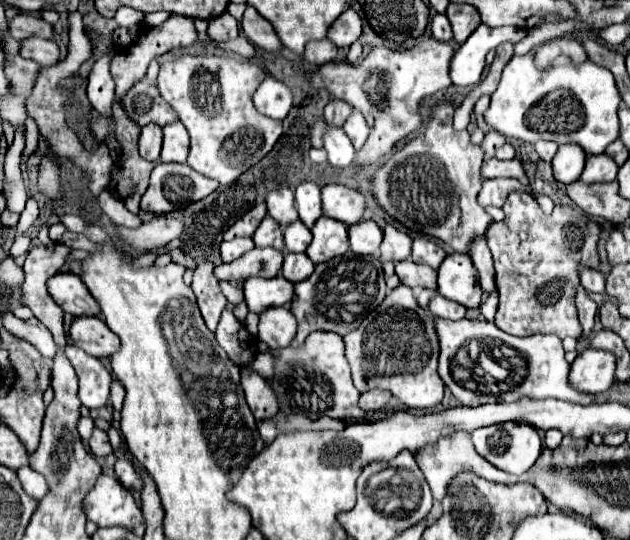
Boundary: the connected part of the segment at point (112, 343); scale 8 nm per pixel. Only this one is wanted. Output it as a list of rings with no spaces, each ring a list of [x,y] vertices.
[[[76,317],[70,327],[70,337],[76,347],[98,359],[112,357],[112,353],[120,349],[120,339],[100,317]]]

